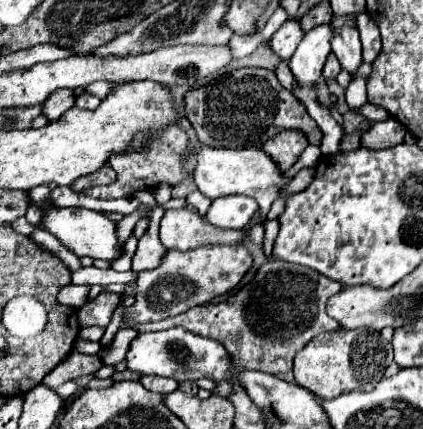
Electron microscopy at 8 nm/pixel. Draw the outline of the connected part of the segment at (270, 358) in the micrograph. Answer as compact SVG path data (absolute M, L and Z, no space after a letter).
M270 259L258 269L256 277L228 301L204 303L182 315L168 317L164 323L144 323L142 327L136 327L136 331L146 333L184 327L200 337L220 341L238 373L250 369L280 375L292 369L294 355L318 333L342 329L340 323L334 323L334 319L326 315L326 303L338 291L342 291L340 283L330 283L330 279L318 275L318 271L310 271L310 267Z

